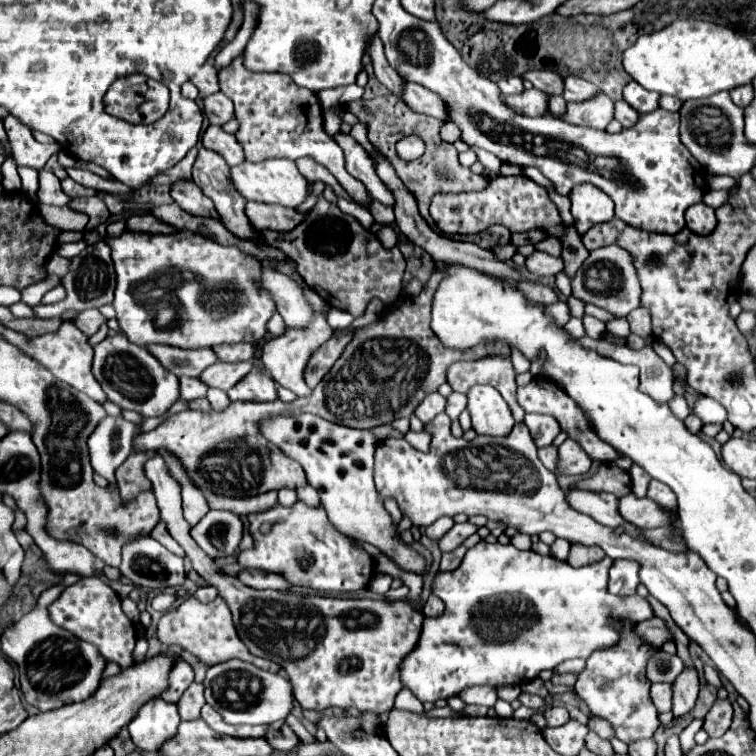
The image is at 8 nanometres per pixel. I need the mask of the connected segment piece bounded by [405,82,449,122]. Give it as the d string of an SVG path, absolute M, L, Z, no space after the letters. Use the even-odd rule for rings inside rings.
M407 82L405 96L407 96L407 106L411 110L427 114L427 116L435 116L435 118L439 118L443 122L449 120L449 106L435 92L431 92L431 90L427 90L427 88L419 86L419 84Z

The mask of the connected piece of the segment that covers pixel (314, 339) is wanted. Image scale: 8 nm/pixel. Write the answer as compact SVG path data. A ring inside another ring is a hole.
M315 314L313 320L305 326L305 328L287 328L281 336L275 336L271 340L265 342L263 346L263 364L267 374L281 386L293 390L297 396L307 396L307 392L311 392L303 380L303 368L307 364L307 356L311 356L311 352L315 348L319 348L319 344L323 344L325 340L329 340L333 334L331 326L327 324L323 314Z

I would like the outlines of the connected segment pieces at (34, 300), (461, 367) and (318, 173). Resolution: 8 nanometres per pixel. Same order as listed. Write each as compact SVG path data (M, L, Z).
M47 276L45 282L39 282L39 284L33 284L33 286L27 286L25 290L21 290L21 294L23 294L21 300L27 302L27 304L31 304L31 306L37 306L41 302L43 294L49 292L51 288L55 288L59 282L61 282L59 276Z
M487 358L477 362L459 362L447 370L447 382L453 390L467 394L467 390L475 384L491 384L501 392L505 402L509 404L515 422L523 422L523 408L517 404L515 398L515 372L511 360L503 358Z
M301 158L301 160L297 160L297 168L299 168L299 172L305 174L305 178L307 178L311 184L323 182L325 186L331 186L331 188L333 188L335 196L341 196L341 198L345 198L345 200L349 200L349 202L355 202L355 200L351 200L351 196L341 188L341 184L335 180L335 176L331 176L331 172L327 172L327 168L323 168L321 164L317 166L315 160Z

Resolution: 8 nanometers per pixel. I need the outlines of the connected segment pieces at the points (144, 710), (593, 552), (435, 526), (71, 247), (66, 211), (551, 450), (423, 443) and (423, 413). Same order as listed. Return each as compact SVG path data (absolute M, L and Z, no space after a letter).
M151 698L139 708L137 716L129 722L127 730L137 748L159 752L161 744L175 736L179 722L181 718L177 714L175 704L165 702L163 698Z
M571 544L571 550L569 550L569 556L567 556L567 562L573 566L573 568L581 568L581 566L587 566L587 564L593 564L593 562L599 562L605 558L605 552L599 550L597 546L585 546L585 544Z
M443 516L443 518L439 518L437 522L434 522L431 526L425 528L425 535L432 539L438 541L447 530L451 530L451 526L453 526L455 522L453 522L453 518L449 518L449 516Z
M85 240L69 242L69 244L59 244L59 246L57 246L57 254L63 256L63 258L71 258L71 256L77 256L85 246L87 246Z
M39 204L38 210L48 225L60 230L83 231L89 220L86 214L73 211L67 206Z
M545 446L545 448L539 448L539 460L547 466L547 470L555 470L555 460L557 460L557 448L555 446Z
M409 430L407 434L405 434L405 439L416 449L427 452L429 450L431 435L427 433L425 430L420 432L415 432Z
M433 392L431 396L425 396L425 400L419 404L419 408L415 410L415 416L423 422L429 424L437 414L441 414L445 410L445 398L439 392Z

